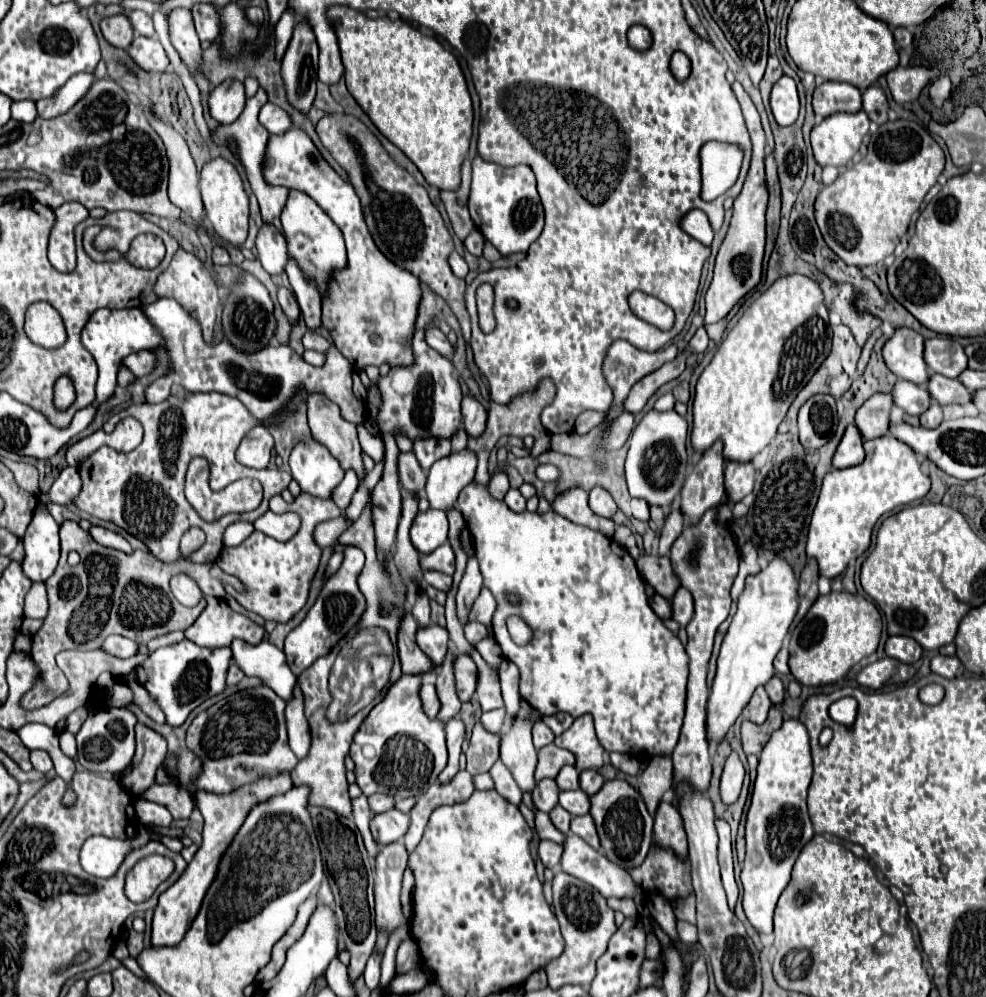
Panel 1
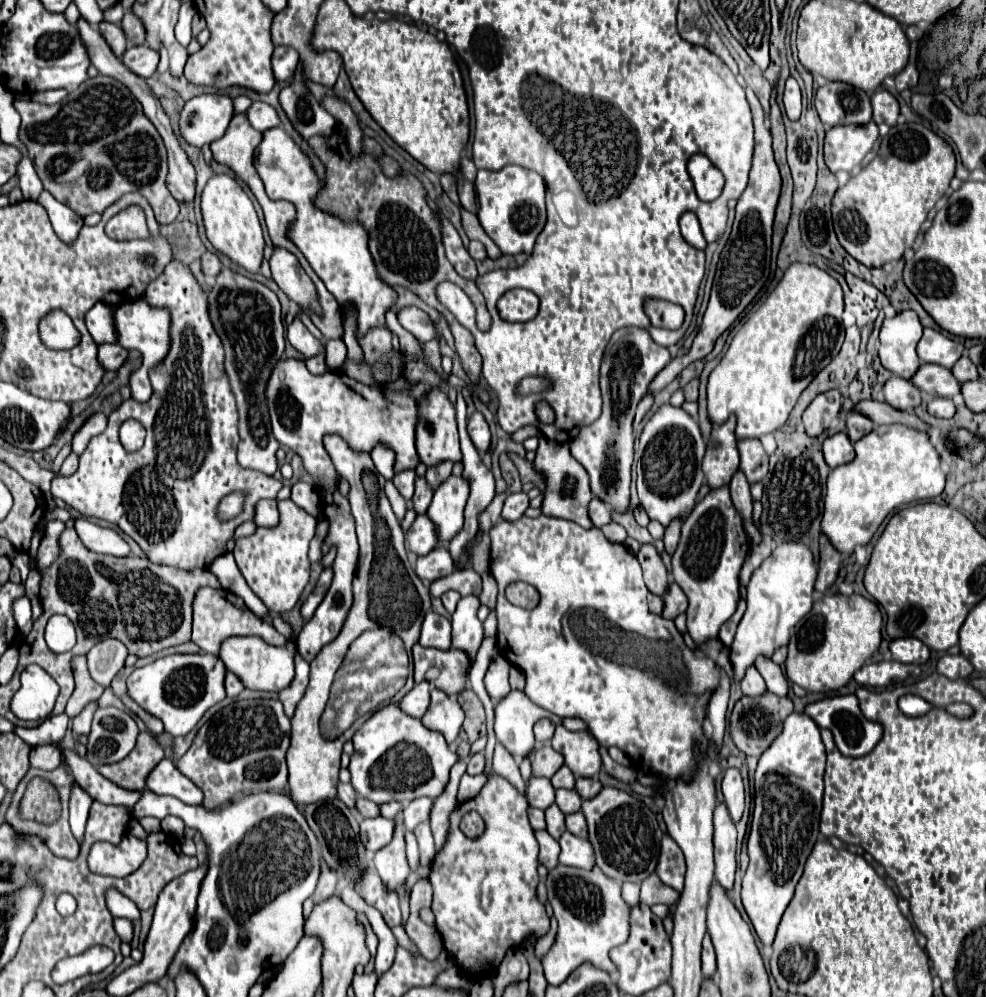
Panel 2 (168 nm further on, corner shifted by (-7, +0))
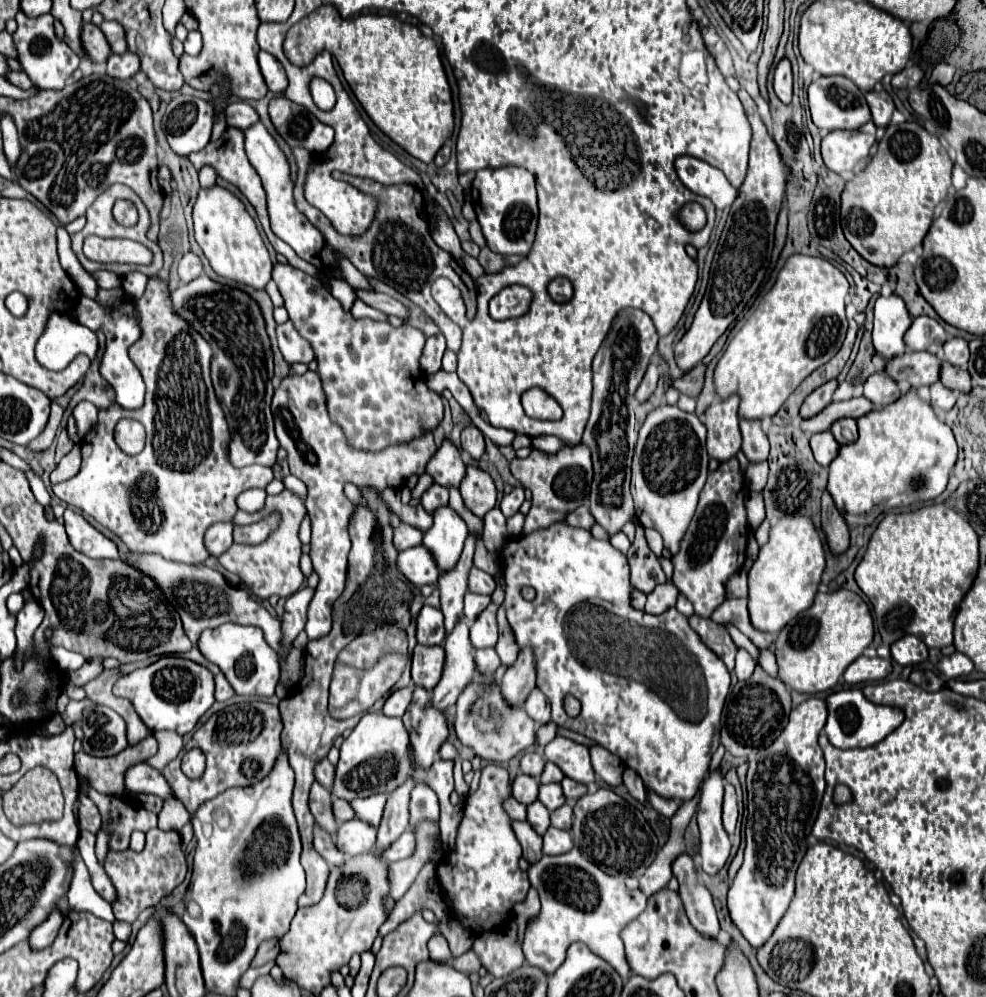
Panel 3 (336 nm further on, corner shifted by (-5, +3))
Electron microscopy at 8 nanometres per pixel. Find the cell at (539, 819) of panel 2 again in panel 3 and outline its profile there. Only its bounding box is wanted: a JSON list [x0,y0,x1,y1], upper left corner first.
[504,797,526,821]

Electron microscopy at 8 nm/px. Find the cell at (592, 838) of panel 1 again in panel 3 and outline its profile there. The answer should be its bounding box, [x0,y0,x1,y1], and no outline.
[552,803,574,831]

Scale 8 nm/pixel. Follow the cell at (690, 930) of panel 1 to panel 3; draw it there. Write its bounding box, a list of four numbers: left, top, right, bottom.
[522,849,648,981]

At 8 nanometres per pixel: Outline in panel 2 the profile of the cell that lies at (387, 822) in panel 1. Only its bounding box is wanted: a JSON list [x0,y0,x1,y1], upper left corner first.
[360,816,392,852]

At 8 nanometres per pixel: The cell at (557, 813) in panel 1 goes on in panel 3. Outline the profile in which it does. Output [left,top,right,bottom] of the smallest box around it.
[528,801,550,835]

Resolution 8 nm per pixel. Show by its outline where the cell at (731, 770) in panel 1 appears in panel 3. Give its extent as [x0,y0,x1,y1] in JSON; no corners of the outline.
[724,783,738,835]

